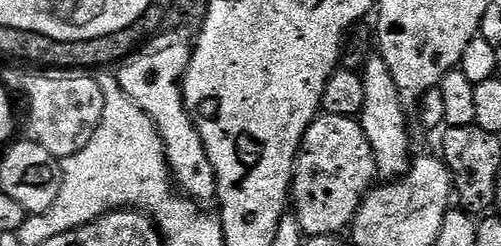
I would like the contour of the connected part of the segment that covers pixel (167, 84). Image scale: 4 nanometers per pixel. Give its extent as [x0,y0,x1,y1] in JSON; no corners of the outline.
[116,42,217,202]

